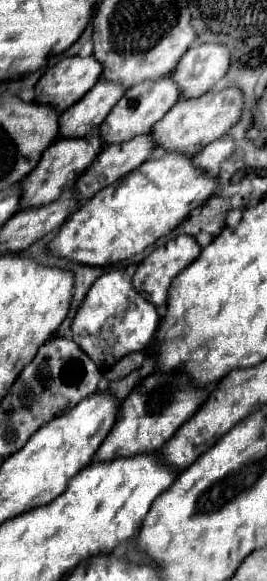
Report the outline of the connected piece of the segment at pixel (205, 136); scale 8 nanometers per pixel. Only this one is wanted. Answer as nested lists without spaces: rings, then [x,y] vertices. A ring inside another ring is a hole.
[[[227,87],[217,93],[203,93],[201,97],[193,99],[179,99],[167,115],[155,123],[155,135],[159,135],[159,147],[169,151],[179,151],[185,155],[197,155],[205,145],[211,141],[223,137],[239,119],[243,113],[243,91],[237,87]]]

